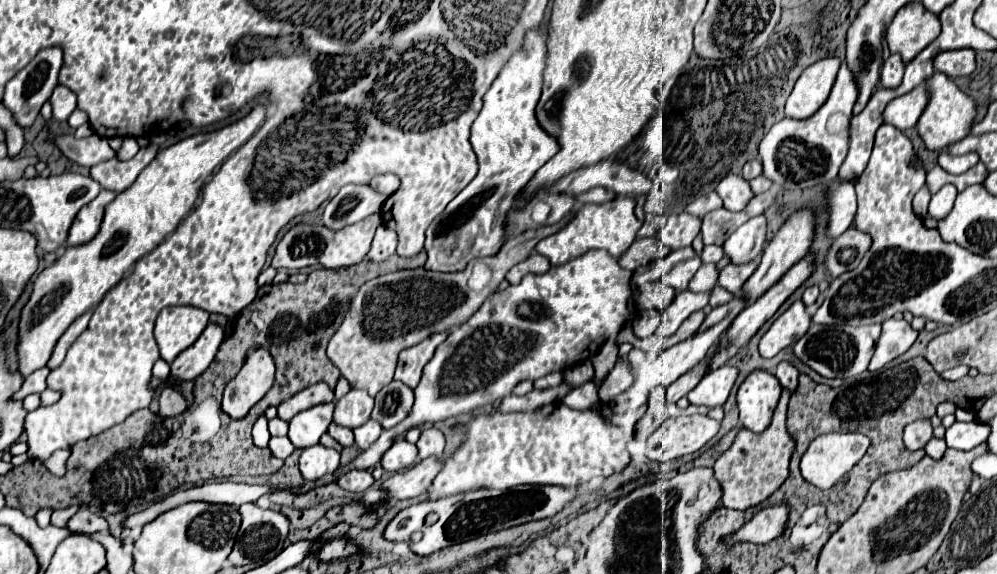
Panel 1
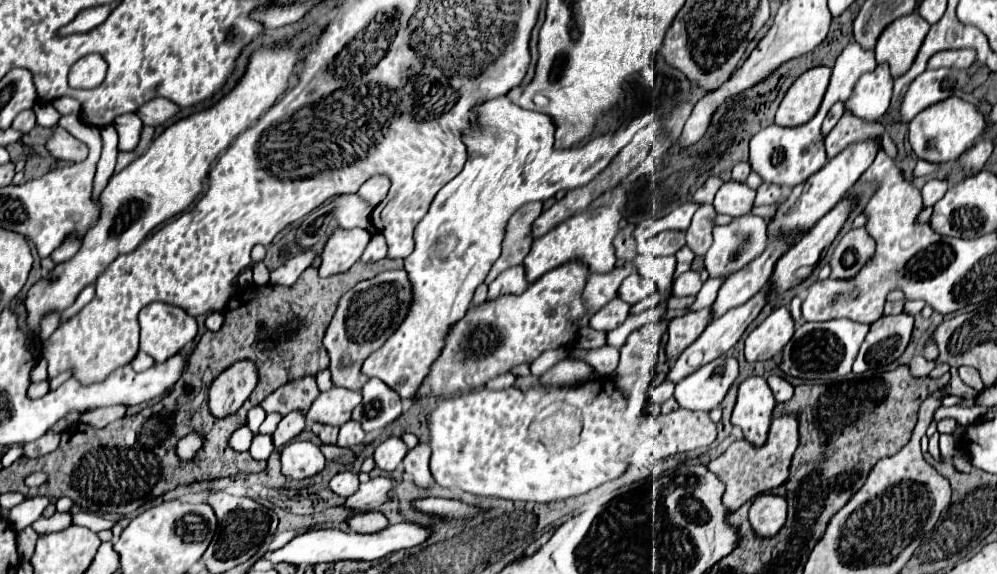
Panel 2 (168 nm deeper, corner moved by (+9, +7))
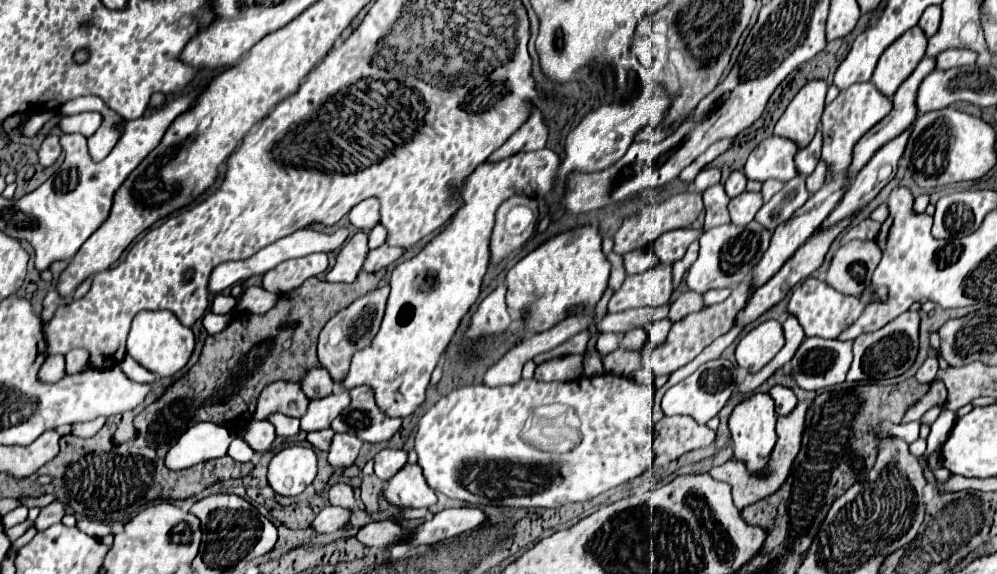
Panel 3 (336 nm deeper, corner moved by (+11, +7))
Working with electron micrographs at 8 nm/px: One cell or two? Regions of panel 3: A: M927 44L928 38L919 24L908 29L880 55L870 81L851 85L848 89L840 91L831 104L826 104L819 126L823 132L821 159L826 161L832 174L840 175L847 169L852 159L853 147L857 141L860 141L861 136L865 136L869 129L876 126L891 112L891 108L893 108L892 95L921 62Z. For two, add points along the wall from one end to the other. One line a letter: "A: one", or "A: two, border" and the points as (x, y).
A: two, border (871, 80), (884, 94), (891, 98)

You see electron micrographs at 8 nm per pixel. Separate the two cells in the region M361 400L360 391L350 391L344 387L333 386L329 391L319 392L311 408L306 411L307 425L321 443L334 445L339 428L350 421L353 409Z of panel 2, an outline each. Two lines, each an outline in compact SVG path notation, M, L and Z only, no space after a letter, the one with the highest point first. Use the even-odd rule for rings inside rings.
M333 386L329 391L319 392L311 408L306 411L307 425L321 423L340 428L350 421L353 409L361 400L360 391L350 391L344 387Z
M315 423L309 425L310 430L321 440L321 443L334 445L338 439L339 428L332 425Z

